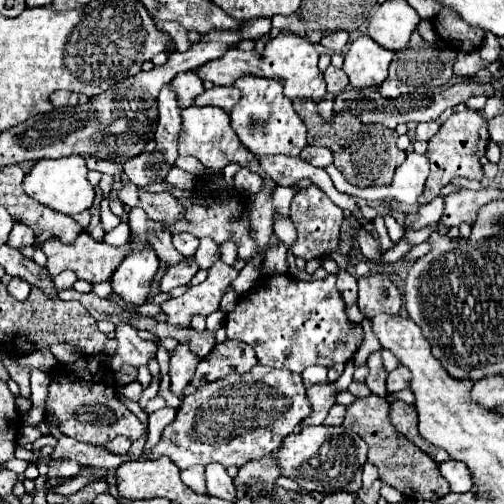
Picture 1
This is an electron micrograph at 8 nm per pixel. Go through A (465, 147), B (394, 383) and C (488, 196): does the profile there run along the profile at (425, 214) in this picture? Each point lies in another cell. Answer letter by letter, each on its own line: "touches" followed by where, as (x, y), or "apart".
A: touches (429, 202)
B: apart
C: touches (443, 209)

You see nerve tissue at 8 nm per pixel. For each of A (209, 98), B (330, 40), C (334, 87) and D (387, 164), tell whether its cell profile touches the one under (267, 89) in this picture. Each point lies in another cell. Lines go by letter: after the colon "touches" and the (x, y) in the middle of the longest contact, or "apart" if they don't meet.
A: touches (240, 96)
B: apart
C: apart
D: touches (301, 120)

